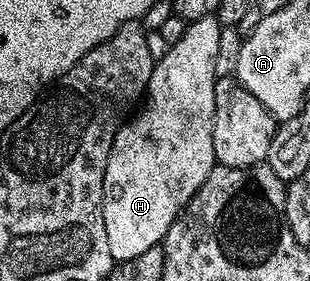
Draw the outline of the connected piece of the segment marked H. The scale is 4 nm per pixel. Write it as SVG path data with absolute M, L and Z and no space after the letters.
M144 101L140 110L142 111L138 117L133 116L130 120L127 120L117 132L113 141L109 170L107 171L107 176L105 176L105 214L108 249L111 250L115 262L131 260L134 257L138 257L141 253L144 253L145 250L159 246L165 240L168 229L174 224L186 204L189 203L191 197L199 191L200 185L204 183L208 174L211 173L216 166L215 151L213 149L215 109L210 107L210 103L147 103Z

